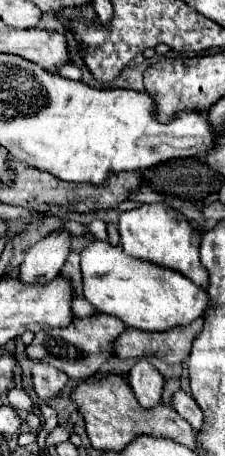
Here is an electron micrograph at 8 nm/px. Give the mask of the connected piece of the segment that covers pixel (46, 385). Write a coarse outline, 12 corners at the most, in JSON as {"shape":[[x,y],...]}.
{"shape":[[34,362],[32,380],[40,400],[54,400],[68,376]]}

